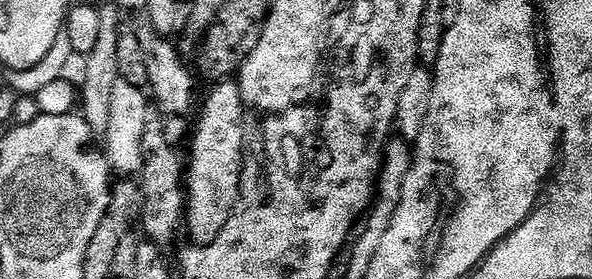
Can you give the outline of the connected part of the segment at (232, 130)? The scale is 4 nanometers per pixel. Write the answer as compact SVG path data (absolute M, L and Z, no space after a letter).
M225 79L211 86L212 94L204 101L204 110L199 110L194 125L192 141L192 162L186 165L186 229L191 239L198 245L210 245L226 227L230 215L240 198L240 172L244 169L244 131L246 128L246 110L242 103L239 84L235 80Z

